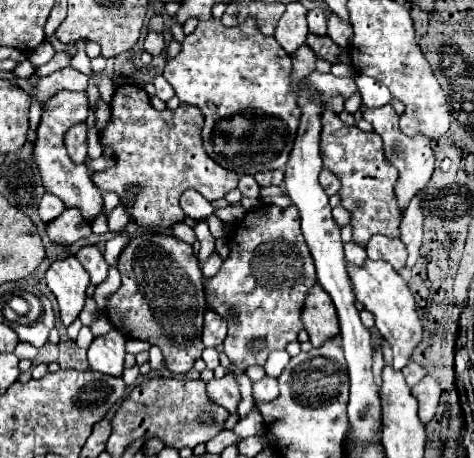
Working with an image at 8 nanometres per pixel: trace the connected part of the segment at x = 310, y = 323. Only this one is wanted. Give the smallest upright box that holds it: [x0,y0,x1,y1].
[301,284,339,348]

